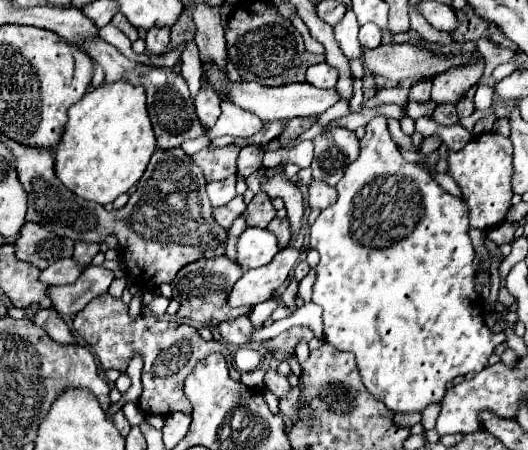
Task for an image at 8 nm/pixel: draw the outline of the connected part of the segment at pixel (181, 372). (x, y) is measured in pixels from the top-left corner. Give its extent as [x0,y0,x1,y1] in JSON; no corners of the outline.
[74,293,240,415]

